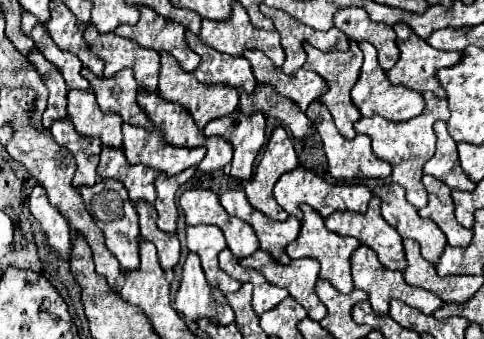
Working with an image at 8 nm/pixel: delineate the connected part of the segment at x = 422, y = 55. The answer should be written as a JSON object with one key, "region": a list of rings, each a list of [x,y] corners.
{"region":[[[398,23],[394,27],[398,39],[396,39],[396,45],[400,49],[400,59],[398,63],[386,73],[386,77],[390,79],[392,85],[404,85],[412,91],[418,91],[418,93],[426,93],[426,91],[432,91],[434,95],[438,95],[440,99],[446,99],[446,91],[440,87],[438,79],[436,79],[436,71],[442,69],[442,67],[450,67],[450,65],[456,65],[460,61],[460,55],[462,53],[456,53],[456,51],[436,51],[432,47],[428,47],[428,43],[424,39],[420,39],[408,25],[404,23]]]}

